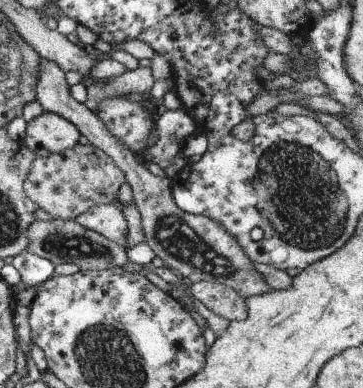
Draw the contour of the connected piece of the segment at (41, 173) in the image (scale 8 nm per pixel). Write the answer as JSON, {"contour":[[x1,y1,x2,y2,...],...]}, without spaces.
{"contour":[[77,143,75,147,48,156,37,156,23,189,29,199,54,219,75,220,94,205,111,204,117,198,126,177,113,159,94,145]]}

